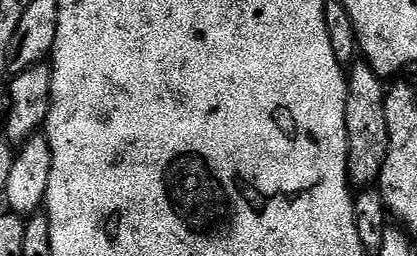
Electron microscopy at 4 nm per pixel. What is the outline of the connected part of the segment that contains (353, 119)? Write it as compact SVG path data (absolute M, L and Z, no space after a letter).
M354 63L348 66L347 84L349 90L345 118L349 144L349 184L353 187L373 187L378 184L389 146L385 110L387 85L368 63Z

